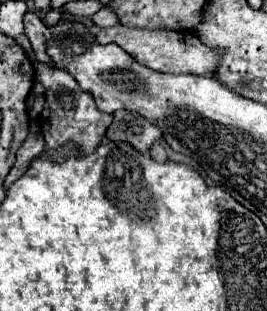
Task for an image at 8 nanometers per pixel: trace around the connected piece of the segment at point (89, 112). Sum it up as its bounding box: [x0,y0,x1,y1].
[34,60,112,152]

